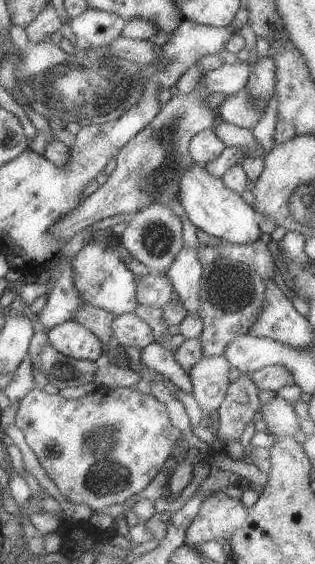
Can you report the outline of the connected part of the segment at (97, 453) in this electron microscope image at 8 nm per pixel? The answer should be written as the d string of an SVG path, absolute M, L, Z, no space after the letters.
M100 386L87 397L74 400L34 389L20 402L16 425L25 433L49 477L68 501L87 504L96 512L124 503L132 495L148 489L166 470L168 457L173 457L174 447L182 440L182 431L174 427L168 405L156 395L146 395L136 388Z

